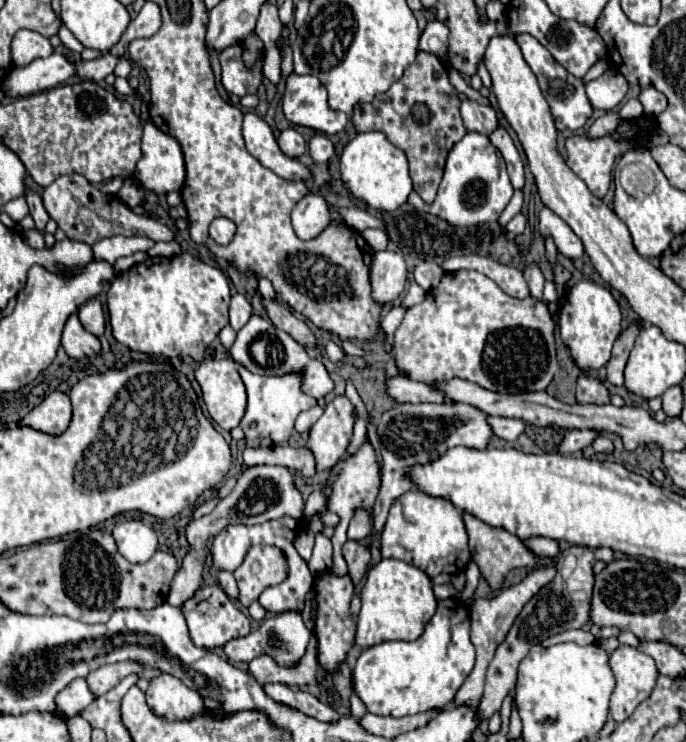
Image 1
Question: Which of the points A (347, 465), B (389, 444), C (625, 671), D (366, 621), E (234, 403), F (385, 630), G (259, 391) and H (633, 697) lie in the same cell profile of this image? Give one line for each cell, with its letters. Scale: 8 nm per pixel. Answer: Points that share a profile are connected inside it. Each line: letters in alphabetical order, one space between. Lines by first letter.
A
B
C H
D F
E
G

